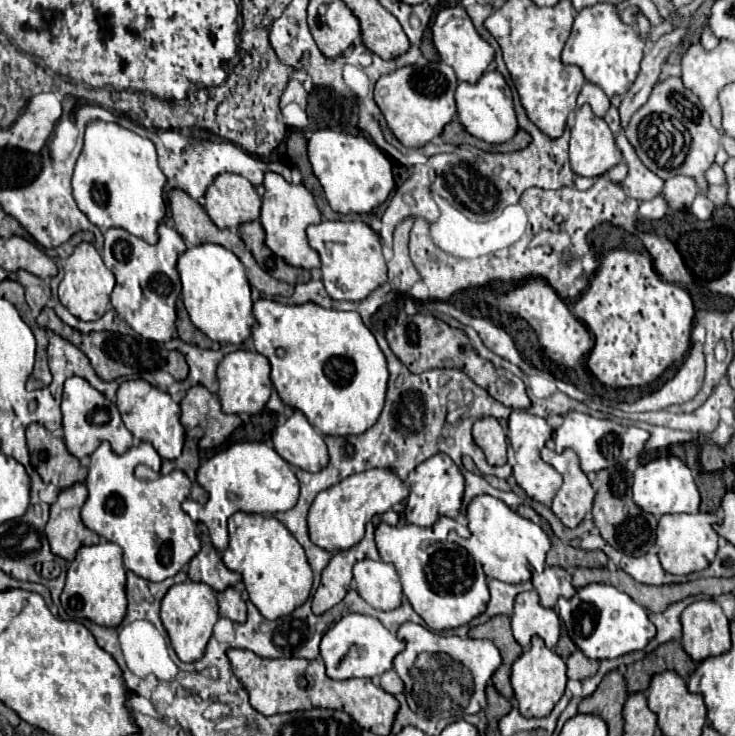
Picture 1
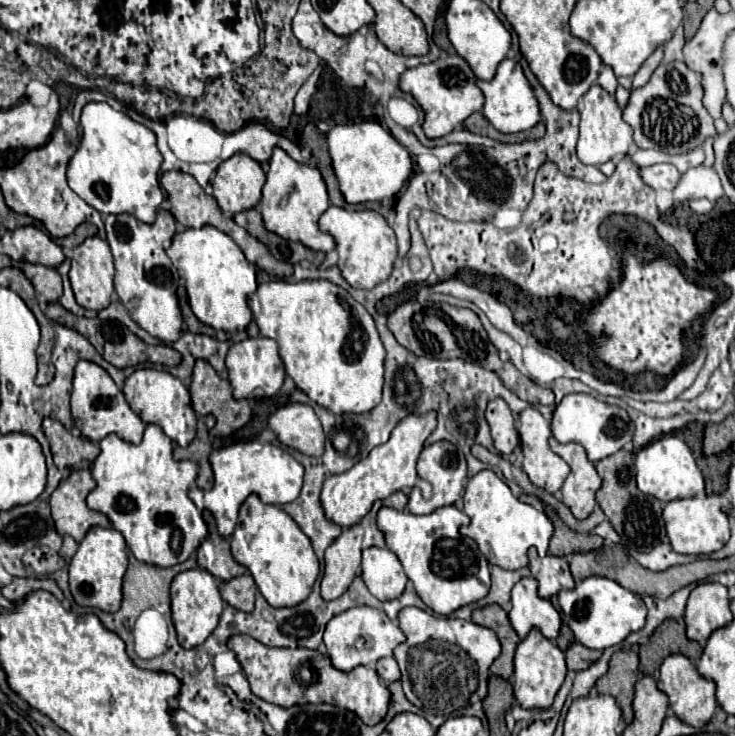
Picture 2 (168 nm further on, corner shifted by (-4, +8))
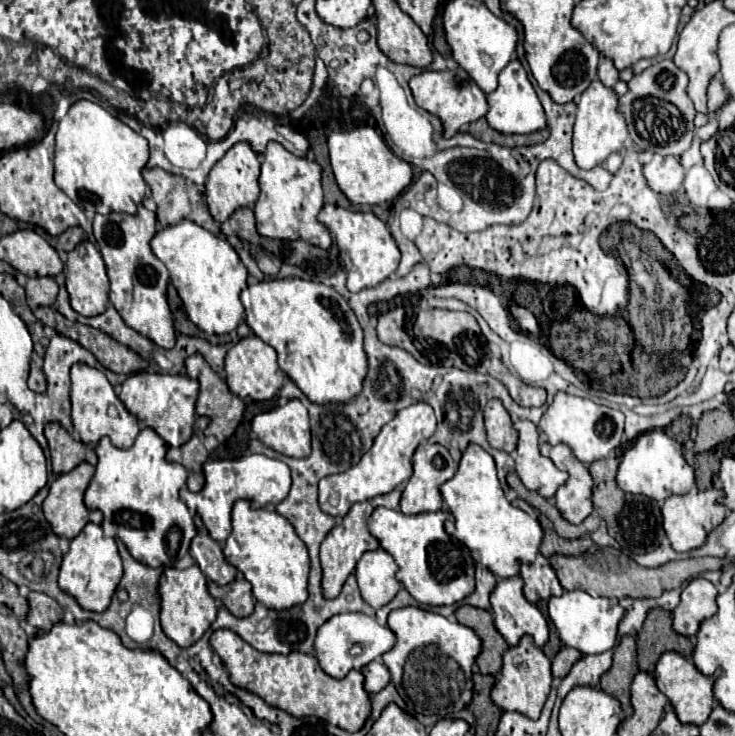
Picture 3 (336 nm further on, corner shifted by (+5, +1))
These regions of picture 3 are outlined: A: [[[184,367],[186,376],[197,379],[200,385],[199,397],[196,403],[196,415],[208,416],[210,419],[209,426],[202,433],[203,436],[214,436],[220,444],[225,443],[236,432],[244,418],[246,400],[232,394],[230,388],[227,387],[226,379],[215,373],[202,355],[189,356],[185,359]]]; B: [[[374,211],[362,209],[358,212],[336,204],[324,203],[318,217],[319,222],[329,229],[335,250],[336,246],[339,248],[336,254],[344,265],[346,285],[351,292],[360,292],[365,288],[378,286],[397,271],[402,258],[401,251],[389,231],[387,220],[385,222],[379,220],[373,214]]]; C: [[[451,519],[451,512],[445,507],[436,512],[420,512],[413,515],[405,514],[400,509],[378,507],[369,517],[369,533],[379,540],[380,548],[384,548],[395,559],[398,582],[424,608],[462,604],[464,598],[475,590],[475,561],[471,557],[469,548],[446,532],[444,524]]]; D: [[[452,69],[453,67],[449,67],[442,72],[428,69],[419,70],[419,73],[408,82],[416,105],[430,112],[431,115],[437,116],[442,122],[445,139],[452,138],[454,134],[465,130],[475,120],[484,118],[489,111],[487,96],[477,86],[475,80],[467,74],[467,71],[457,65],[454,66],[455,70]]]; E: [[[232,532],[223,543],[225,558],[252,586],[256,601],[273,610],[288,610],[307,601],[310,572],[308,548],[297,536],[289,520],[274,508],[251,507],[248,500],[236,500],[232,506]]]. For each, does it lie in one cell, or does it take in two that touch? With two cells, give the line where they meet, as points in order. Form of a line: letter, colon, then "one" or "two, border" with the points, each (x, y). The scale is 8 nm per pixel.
A: one
B: one
C: one
D: one
E: one

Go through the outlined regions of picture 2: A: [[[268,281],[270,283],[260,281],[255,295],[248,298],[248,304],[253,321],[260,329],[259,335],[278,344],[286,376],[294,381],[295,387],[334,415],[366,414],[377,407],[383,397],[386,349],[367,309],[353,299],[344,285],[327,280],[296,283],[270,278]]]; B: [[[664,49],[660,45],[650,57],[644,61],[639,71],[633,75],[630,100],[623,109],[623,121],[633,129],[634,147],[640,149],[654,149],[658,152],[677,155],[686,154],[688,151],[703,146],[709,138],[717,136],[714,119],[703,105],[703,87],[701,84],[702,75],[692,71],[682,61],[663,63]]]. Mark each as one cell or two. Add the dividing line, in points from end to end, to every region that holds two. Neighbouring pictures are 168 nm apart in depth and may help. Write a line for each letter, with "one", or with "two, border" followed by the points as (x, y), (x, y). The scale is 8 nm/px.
A: one
B: two, border (661, 61), (646, 84), (631, 90)

